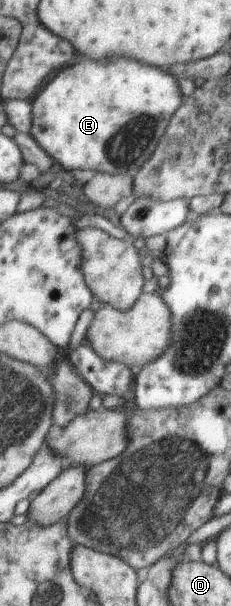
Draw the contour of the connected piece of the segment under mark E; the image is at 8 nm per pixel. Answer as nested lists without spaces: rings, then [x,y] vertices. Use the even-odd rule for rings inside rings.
[[[81,58],[72,66],[68,66],[63,71],[63,74],[59,74],[59,77],[55,79],[51,84],[44,86],[43,93],[33,100],[33,126],[30,132],[36,143],[54,160],[54,162],[60,163],[67,171],[75,169],[91,169],[96,170],[98,173],[107,173],[112,175],[131,175],[133,178],[143,166],[150,160],[152,154],[159,147],[159,143],[162,141],[166,133],[166,126],[170,118],[173,118],[178,111],[178,106],[182,102],[182,92],[180,92],[180,86],[176,82],[174,76],[170,76],[168,70],[160,69],[142,63],[141,61],[132,58],[114,58],[114,60],[88,60],[87,58]]]

